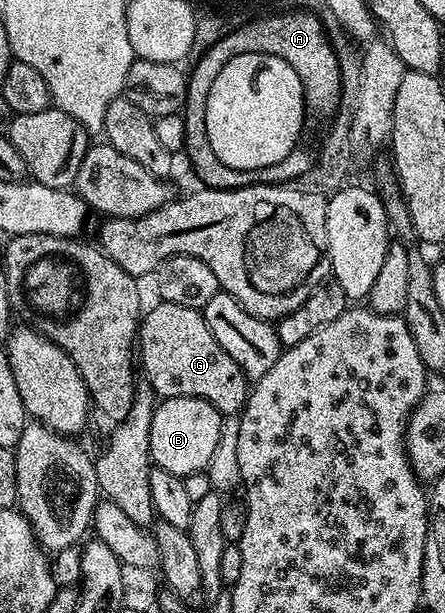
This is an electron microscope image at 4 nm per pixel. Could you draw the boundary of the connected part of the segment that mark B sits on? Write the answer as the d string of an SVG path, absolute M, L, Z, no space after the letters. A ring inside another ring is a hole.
M198 397L160 399L150 421L150 457L153 464L166 473L193 475L205 470L214 451L218 448L223 418L210 401Z

